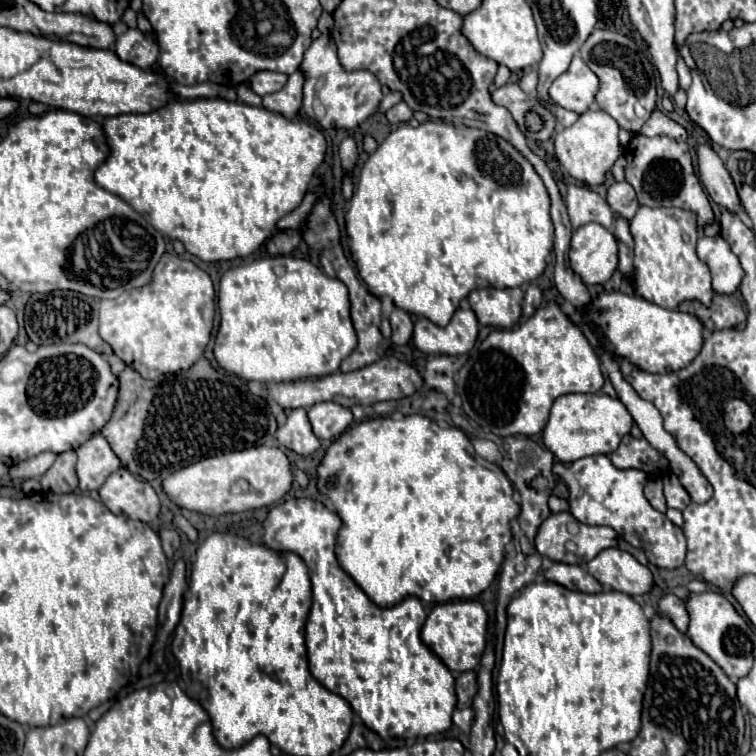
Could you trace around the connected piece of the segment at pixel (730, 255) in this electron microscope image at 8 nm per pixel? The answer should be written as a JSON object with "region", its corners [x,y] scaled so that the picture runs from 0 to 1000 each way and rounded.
{"region":[[[929,312],[923,317],[923,341],[942,360],[942,381],[950,389],[971,389],[984,368],[974,336],[955,312]]]}

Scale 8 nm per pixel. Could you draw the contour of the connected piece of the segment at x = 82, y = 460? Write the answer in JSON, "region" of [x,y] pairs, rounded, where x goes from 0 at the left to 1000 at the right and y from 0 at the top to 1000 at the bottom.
{"region":[[[132,571],[116,579],[101,598],[103,598],[103,632],[108,651],[130,648],[148,624],[161,619],[156,603],[148,598],[146,587],[138,582]]]}

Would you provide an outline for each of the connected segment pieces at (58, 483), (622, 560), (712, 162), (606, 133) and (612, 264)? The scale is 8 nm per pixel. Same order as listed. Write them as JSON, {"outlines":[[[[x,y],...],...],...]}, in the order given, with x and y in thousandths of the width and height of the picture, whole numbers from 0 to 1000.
{"outlines":[[[[82,598],[74,611],[63,619],[63,624],[53,632],[58,651],[87,653],[103,648],[101,635],[101,598]]],[[[802,725],[775,746],[775,754],[796,772],[831,788],[854,786],[862,778],[862,759],[836,733],[820,725]]],[[[929,190],[921,198],[923,204],[923,230],[926,230],[926,241],[931,243],[934,254],[939,257],[939,262],[955,272],[963,275],[968,280],[979,280],[979,265],[971,249],[971,241],[958,220],[958,214],[952,212],[952,206],[942,198],[939,190]]],[[[778,143],[767,156],[751,167],[735,175],[733,183],[733,204],[741,214],[741,220],[765,241],[772,241],[775,246],[791,246],[799,241],[799,233],[820,206],[820,185],[817,185],[817,161],[804,153],[804,148],[794,143]]],[[[780,294],[757,310],[754,320],[757,357],[772,376],[799,376],[817,354],[817,325],[810,307]]]]}

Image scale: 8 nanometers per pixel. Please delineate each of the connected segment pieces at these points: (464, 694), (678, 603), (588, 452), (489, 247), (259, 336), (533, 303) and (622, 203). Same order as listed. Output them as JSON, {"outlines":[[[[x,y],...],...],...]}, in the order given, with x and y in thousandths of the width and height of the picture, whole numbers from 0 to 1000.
{"outlines":[[[[611,889],[603,897],[603,918],[606,918],[606,937],[624,934],[624,923],[630,921],[630,889]]],[[[881,786],[876,794],[873,794],[873,810],[878,815],[884,815],[892,828],[899,833],[899,836],[907,836],[910,833],[910,807],[907,807],[907,796],[892,786]]],[[[799,519],[746,521],[733,529],[728,556],[717,571],[717,585],[741,611],[762,611],[786,601],[810,601],[823,579],[833,574],[836,563],[839,556],[817,526],[807,526]]],[[[558,161],[550,169],[537,164],[513,177],[513,183],[500,193],[495,204],[489,204],[489,209],[479,220],[474,251],[466,259],[463,278],[458,283],[458,304],[466,344],[471,347],[476,368],[492,381],[492,386],[500,392],[516,392],[526,407],[550,418],[561,418],[579,431],[595,426],[601,410],[608,405],[608,397],[614,397],[627,381],[685,381],[709,370],[722,354],[722,339],[728,336],[733,317],[733,299],[728,291],[728,259],[704,217],[688,201],[683,201],[683,196],[677,196],[677,190],[672,190],[667,183],[632,169],[601,167],[593,161]]],[[[351,339],[302,357],[288,386],[291,437],[283,455],[288,481],[323,503],[386,505],[397,500],[426,500],[442,495],[450,479],[471,460],[471,439],[463,423],[460,381],[452,370],[431,365],[403,341]]],[[[698,378],[696,392],[693,392],[693,402],[690,402],[690,415],[693,418],[704,418],[706,410],[714,405],[717,399],[717,386],[712,378]]],[[[812,241],[804,249],[802,267],[810,275],[810,280],[825,286],[828,291],[836,291],[836,286],[847,275],[847,270],[841,265],[841,257],[836,254],[836,246],[831,241]]]]}

